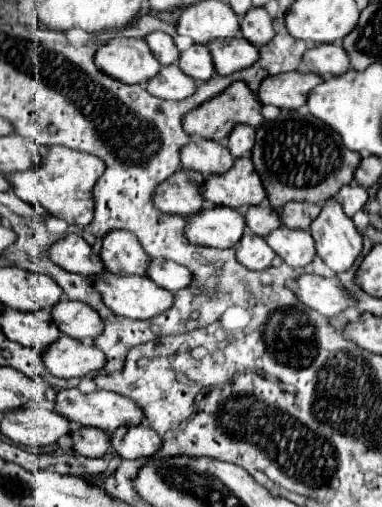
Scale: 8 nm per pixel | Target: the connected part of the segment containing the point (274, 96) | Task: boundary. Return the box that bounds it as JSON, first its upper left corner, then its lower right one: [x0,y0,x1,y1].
[258,72,322,110]

